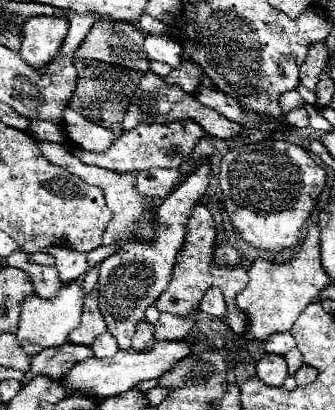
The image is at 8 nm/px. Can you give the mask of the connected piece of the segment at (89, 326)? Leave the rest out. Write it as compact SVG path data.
M94 291L92 297L84 299L84 311L82 311L82 321L80 325L70 333L68 341L76 345L92 345L92 341L106 333L106 323L104 317L98 309L98 293Z

